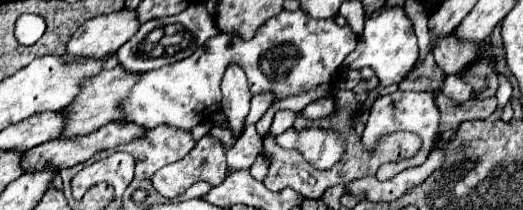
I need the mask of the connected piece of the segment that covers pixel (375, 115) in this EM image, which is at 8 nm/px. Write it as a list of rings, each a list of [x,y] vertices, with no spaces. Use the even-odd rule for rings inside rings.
[[[393,92],[393,94],[387,94],[385,98],[377,98],[377,102],[373,104],[371,108],[371,116],[369,116],[369,122],[365,126],[365,132],[363,132],[363,146],[367,150],[375,150],[375,146],[379,144],[379,138],[391,134],[391,132],[397,132],[397,130],[407,130],[407,132],[415,132],[421,136],[423,140],[423,148],[419,150],[419,154],[415,158],[409,158],[405,162],[391,162],[387,166],[381,166],[377,170],[377,180],[389,180],[393,176],[397,176],[401,172],[401,168],[413,168],[413,166],[421,166],[427,158],[427,154],[433,150],[433,144],[435,144],[435,138],[439,134],[439,108],[435,104],[435,96],[429,94],[429,92]]]

